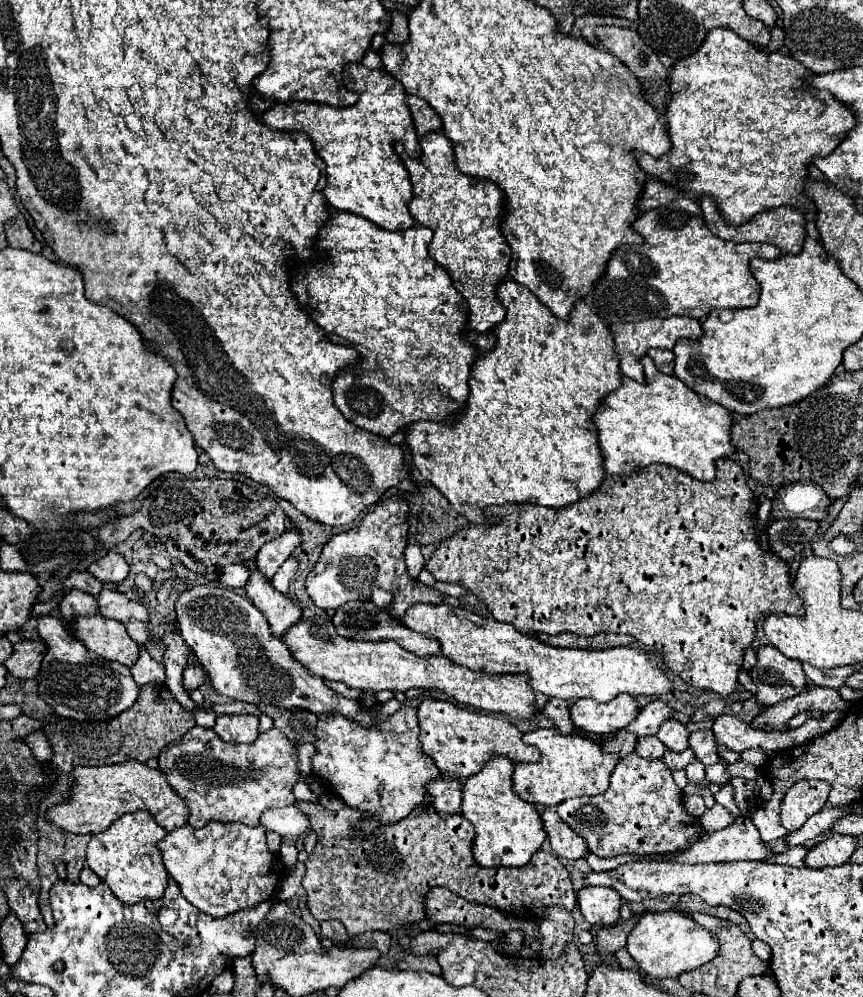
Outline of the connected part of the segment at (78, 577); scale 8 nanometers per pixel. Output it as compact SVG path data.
M72 572L72 576L68 576L68 580L64 582L64 588L66 590L72 590L72 588L80 588L92 596L96 596L104 586L110 586L112 590L116 590L116 584L104 584L100 580L96 580L90 572Z

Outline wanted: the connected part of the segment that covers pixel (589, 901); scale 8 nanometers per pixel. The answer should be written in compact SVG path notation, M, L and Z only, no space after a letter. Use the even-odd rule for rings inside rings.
M586 886L578 892L578 906L590 924L612 926L620 920L622 898L616 890L604 886Z

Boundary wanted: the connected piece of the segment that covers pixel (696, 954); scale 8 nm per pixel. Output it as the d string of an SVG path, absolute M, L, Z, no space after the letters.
M668 910L668 912L646 912L628 936L626 944L630 956L638 962L640 970L652 978L678 978L682 972L696 970L708 964L720 952L720 942L706 928L696 924L692 916Z

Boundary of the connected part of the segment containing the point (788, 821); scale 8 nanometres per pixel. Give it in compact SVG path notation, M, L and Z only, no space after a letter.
M800 780L796 782L784 798L782 804L782 826L788 832L796 832L802 828L802 824L822 810L822 806L828 800L830 784L826 780Z

